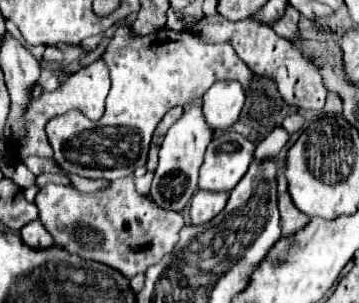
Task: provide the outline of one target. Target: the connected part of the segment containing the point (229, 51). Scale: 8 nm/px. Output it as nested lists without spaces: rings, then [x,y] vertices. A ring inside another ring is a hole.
[[[122,26],[116,30],[114,38],[110,40],[102,60],[110,68],[112,76],[112,90],[106,98],[104,116],[98,122],[88,120],[82,112],[70,110],[62,116],[48,120],[46,136],[54,150],[56,162],[70,174],[78,174],[82,178],[92,180],[116,180],[120,176],[132,176],[136,168],[146,166],[148,146],[152,140],[152,132],[162,116],[174,108],[184,106],[186,102],[194,102],[202,98],[202,94],[218,80],[238,80],[246,90],[252,82],[252,70],[238,58],[230,44],[204,44],[192,32],[172,32],[172,30],[158,30],[150,36],[132,36],[130,26]]]

